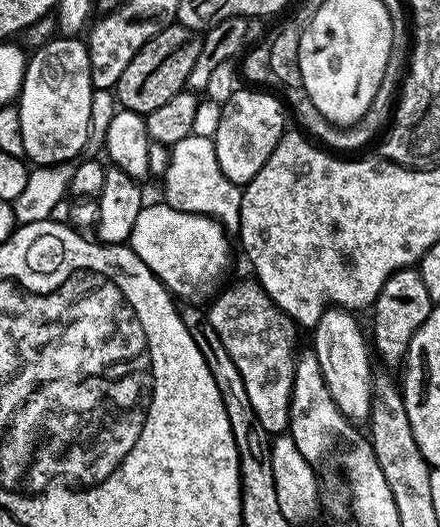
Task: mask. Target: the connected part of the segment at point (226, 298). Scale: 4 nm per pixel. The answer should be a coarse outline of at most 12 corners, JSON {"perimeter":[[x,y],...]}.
{"perimeter":[[257,280],[208,321],[267,434],[290,425],[295,323]]}

